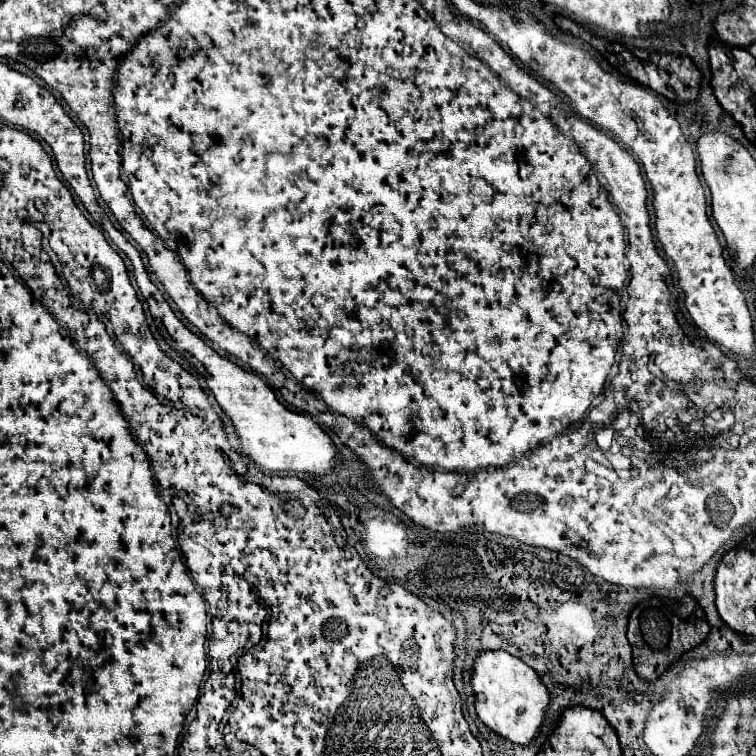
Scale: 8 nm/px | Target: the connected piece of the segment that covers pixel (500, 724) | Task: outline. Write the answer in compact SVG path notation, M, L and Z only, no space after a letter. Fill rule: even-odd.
M506 651L480 653L472 671L472 689L476 695L476 713L486 727L522 747L536 739L546 719L550 693L538 673L524 661Z

